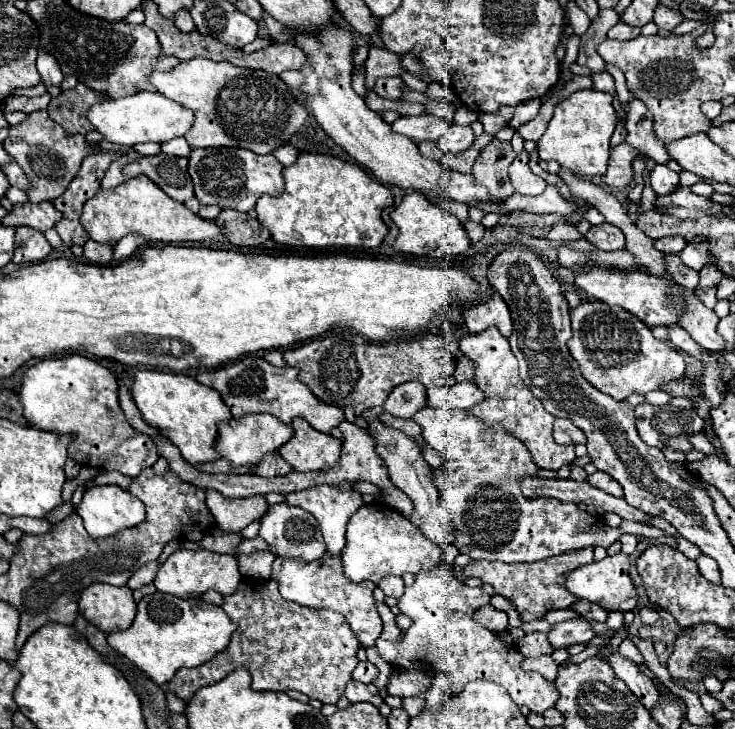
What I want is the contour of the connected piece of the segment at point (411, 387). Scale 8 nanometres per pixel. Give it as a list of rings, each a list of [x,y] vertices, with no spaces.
[[[416,381],[394,387],[384,403],[384,411],[402,419],[414,417],[414,413],[422,407],[426,407],[426,387]]]

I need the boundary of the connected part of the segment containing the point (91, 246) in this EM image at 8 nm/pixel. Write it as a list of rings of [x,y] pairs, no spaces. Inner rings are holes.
[[[92,239],[84,245],[84,257],[96,265],[110,263],[112,251],[114,251],[114,245],[100,245],[98,241],[92,241]]]

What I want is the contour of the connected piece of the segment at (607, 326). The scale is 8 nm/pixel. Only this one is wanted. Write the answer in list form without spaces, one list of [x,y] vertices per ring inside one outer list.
[[[600,301],[580,303],[572,309],[572,337],[568,349],[578,361],[582,375],[600,391],[616,401],[624,401],[632,393],[646,395],[660,389],[662,383],[684,375],[682,355],[666,341],[658,341],[652,331],[632,313],[610,307]]]

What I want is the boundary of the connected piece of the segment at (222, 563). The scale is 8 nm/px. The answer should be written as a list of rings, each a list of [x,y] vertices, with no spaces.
[[[178,549],[160,565],[154,585],[160,593],[170,593],[170,595],[188,599],[188,597],[200,597],[210,589],[214,589],[222,595],[232,595],[236,591],[240,579],[242,579],[242,575],[238,571],[238,561],[234,555],[214,553],[208,549],[196,549],[196,551]]]

